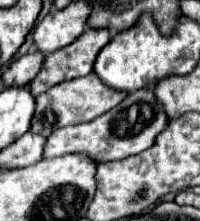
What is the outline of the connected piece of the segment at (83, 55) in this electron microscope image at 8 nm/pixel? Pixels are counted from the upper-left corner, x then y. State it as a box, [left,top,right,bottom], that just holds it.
[30,28,112,96]

